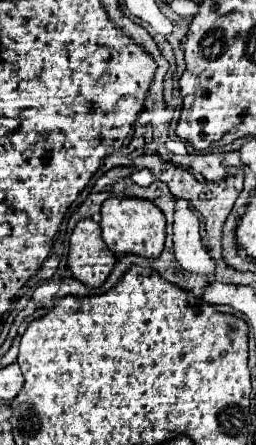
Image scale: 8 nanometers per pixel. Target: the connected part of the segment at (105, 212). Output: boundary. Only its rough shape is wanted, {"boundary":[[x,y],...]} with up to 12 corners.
{"boundary":[[109,196],[103,240],[115,256],[159,258],[165,216],[149,200]]}

